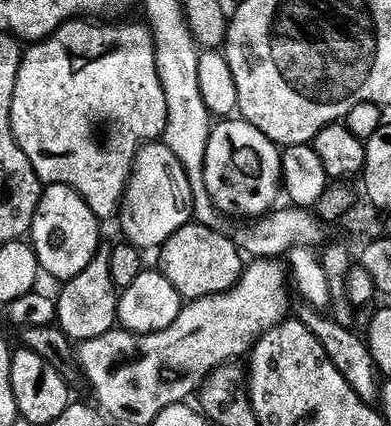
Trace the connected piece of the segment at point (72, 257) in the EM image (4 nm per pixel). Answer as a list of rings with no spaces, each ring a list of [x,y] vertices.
[[[66,185],[48,186],[41,194],[31,230],[31,244],[42,270],[50,273],[58,283],[70,281],[72,277],[87,271],[102,248],[101,228],[102,222],[75,190]]]

